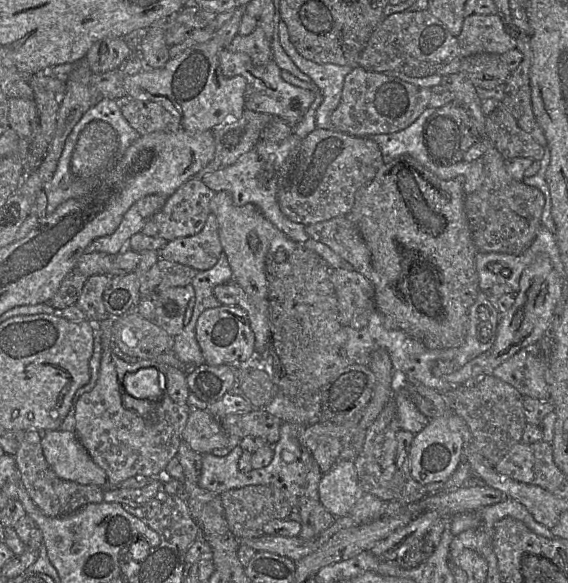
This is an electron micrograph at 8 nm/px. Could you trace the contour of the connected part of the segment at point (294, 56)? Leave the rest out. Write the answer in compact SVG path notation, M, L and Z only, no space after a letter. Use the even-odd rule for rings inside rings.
M282 20L278 23L278 35L280 44L286 54L312 80L323 97L322 103L316 111L317 128L332 129L331 114L341 100L345 76L354 67L332 63L319 64L305 59L292 44L287 26Z

